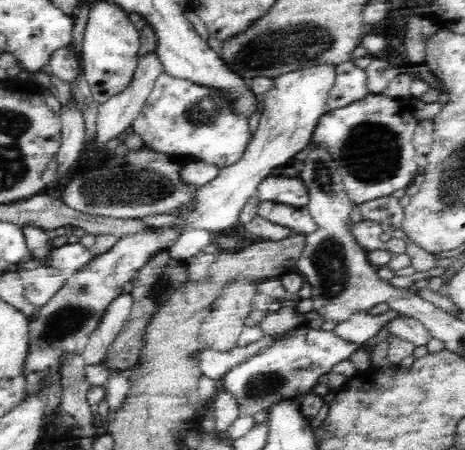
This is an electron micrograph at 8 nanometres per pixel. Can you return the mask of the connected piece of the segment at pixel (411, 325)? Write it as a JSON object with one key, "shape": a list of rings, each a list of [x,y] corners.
{"shape":[[[397,314],[396,318],[388,321],[388,324],[383,326],[376,333],[376,336],[373,336],[369,341],[365,342],[362,345],[362,349],[370,355],[378,342],[384,342],[390,334],[412,342],[414,347],[426,346],[432,339],[430,332],[419,320],[406,315]]]}

